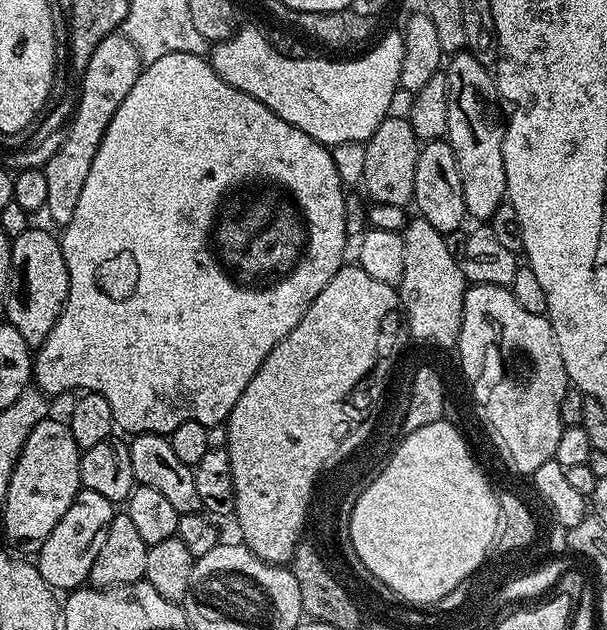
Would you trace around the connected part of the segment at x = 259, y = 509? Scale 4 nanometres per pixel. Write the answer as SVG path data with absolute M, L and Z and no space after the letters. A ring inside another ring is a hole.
M345 263L344 267L338 270L338 274L334 274L334 278L330 278L330 282L326 282L326 286L322 286L318 298L314 298L314 302L310 302L306 314L302 314L302 322L298 322L298 326L294 326L294 330L290 330L290 334L286 334L286 338L282 338L282 342L278 342L278 346L274 346L274 350L270 350L270 354L266 354L262 366L258 366L258 374L254 374L254 378L250 378L250 386L246 386L246 390L242 390L242 398L238 398L238 402L234 402L234 410L230 410L226 421L228 425L227 450L236 491L234 521L236 520L241 534L244 535L241 536L243 543L247 544L248 549L254 555L262 558L268 564L270 564L270 558L266 558L266 554L270 554L270 550L272 550L272 538L278 538L278 528L284 526L284 522L292 522L292 526L294 526L294 520L301 520L305 525L309 523L308 510L313 507L314 502L308 499L308 491L311 488L313 476L319 472L320 464L323 464L324 460L332 454L338 438L344 432L342 400L344 400L346 392L350 390L352 384L356 384L356 380L362 374L366 374L374 366L376 360L378 360L378 366L388 365L390 354L398 350L396 339L399 338L400 332L402 336L402 305L399 291L386 282L378 282L378 278L370 278L370 274L366 274L366 270L362 270L359 263Z

